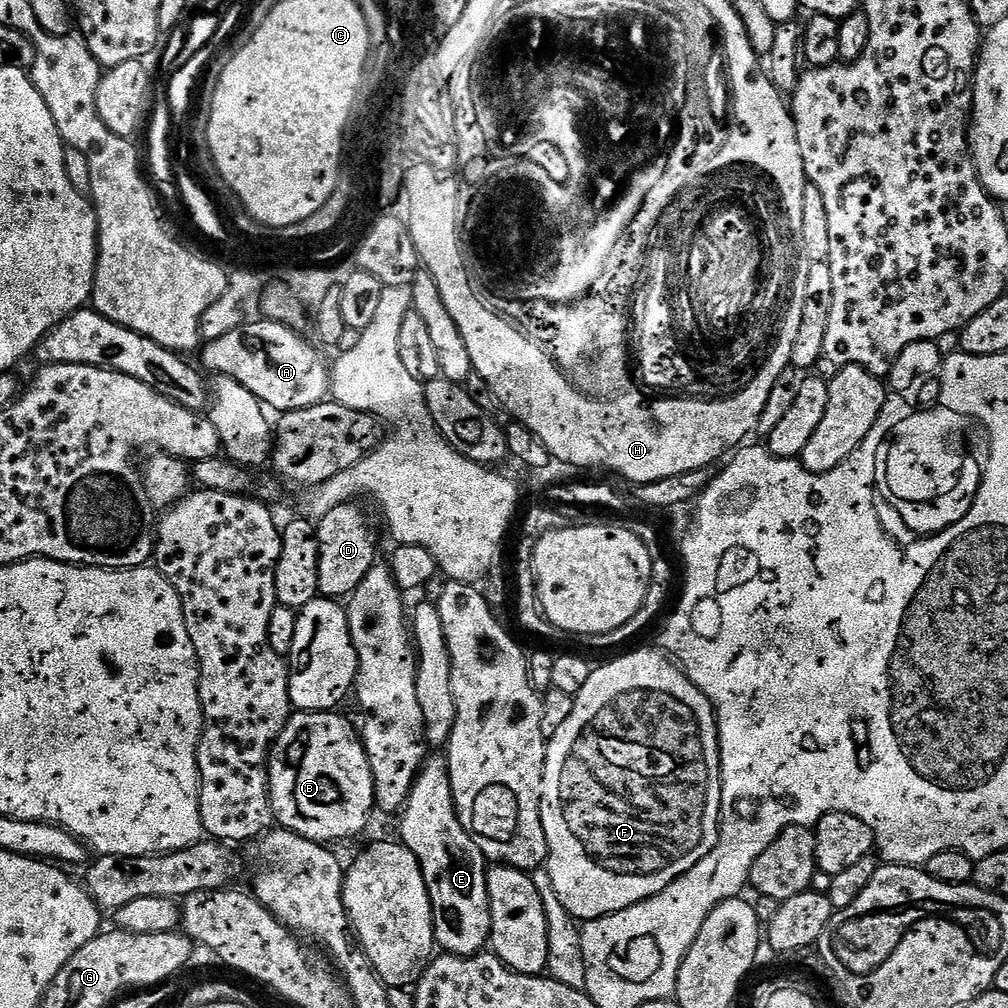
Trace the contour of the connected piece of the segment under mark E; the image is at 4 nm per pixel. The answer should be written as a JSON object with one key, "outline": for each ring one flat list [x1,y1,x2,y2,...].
{"outline":[[436,754,425,760,398,819,399,839,413,852,424,872,432,903,435,943,445,953,454,956,475,956,477,952,485,951,492,935,488,900,489,865,458,818,448,761,443,755]]}

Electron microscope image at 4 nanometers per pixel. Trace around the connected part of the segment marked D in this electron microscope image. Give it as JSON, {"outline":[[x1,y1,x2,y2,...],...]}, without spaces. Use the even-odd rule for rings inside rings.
{"outline":[[349,502,334,506,334,510,330,510,330,514,326,514,326,518,316,524,320,543,318,586,321,597,351,597,353,590,366,578,368,571,378,563,376,536,372,533,372,524,358,505,359,503]]}

